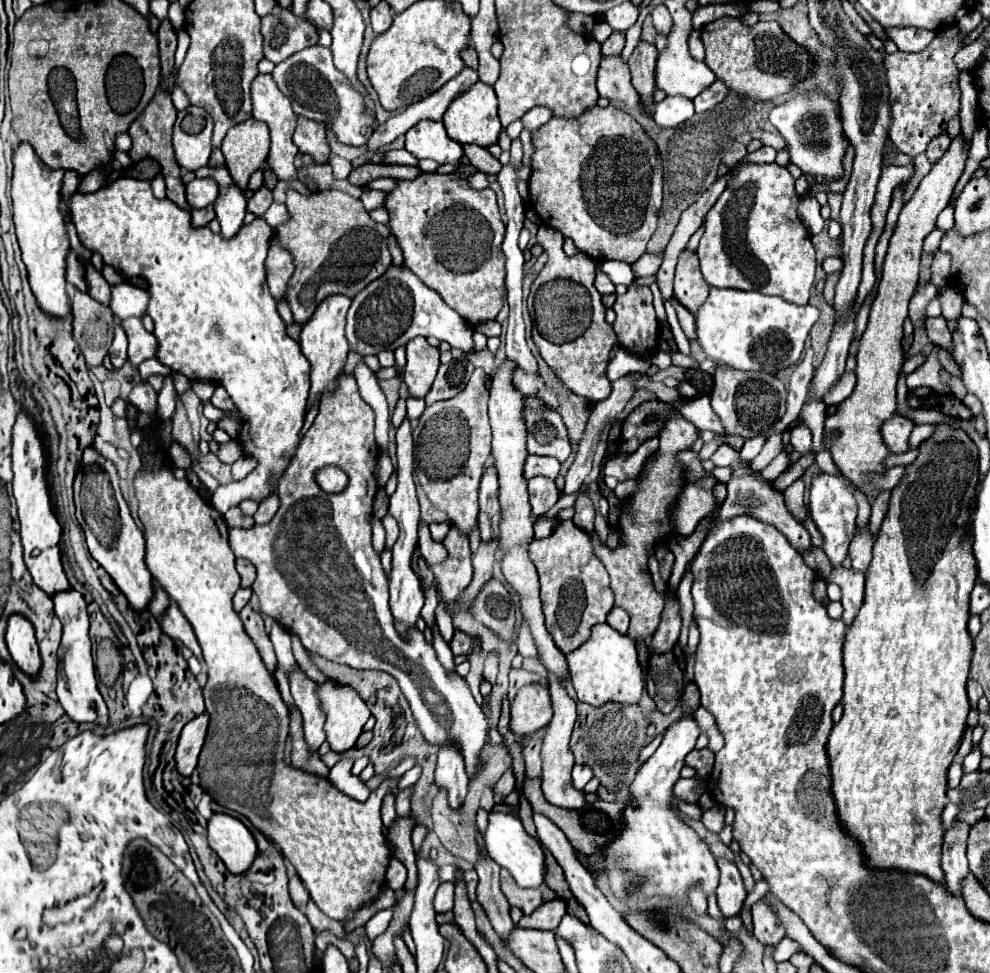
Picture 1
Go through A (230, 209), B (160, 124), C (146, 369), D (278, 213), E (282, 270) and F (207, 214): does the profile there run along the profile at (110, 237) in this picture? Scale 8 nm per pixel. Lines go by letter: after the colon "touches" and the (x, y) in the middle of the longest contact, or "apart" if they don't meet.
A: touches (232, 237)
B: touches (177, 203)
C: touches (163, 364)
D: touches (267, 223)
E: touches (264, 271)
F: touches (195, 224)

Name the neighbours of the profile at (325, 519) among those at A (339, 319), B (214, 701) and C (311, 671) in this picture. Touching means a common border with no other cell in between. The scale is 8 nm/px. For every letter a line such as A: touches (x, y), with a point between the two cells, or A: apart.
A: touches (330, 390)
B: touches (229, 545)
C: touches (300, 640)

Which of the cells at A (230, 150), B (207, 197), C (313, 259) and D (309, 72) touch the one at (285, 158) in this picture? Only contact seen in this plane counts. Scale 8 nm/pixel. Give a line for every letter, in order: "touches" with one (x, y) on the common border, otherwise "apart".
A: touches (269, 133)
B: apart
C: touches (299, 191)
D: touches (283, 94)

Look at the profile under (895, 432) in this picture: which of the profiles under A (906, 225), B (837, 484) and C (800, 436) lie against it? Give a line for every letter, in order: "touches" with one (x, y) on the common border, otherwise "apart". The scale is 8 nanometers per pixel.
A: touches (881, 434)
B: apart
C: apart

